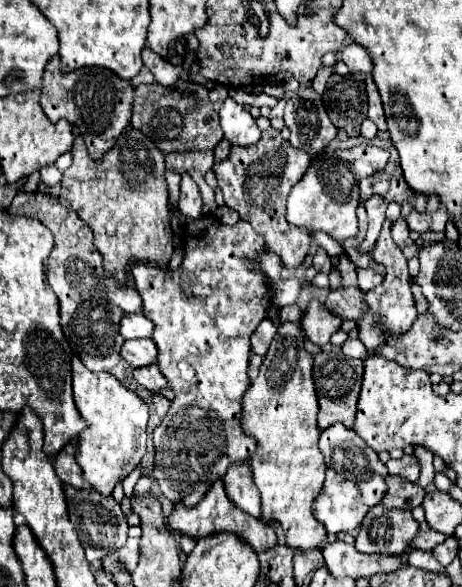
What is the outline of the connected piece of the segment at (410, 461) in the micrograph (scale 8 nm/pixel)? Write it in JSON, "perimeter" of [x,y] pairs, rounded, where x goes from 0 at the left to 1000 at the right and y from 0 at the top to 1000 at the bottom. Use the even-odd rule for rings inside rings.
{"perimeter":[[[881,773],[872,780],[864,780],[864,784],[842,784],[833,794],[838,794],[842,807],[868,811],[868,814],[877,814],[885,821],[898,821],[907,814],[907,801],[911,801],[903,780],[898,777],[881,777]]]}

